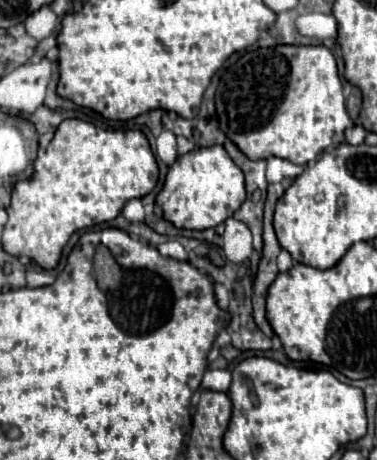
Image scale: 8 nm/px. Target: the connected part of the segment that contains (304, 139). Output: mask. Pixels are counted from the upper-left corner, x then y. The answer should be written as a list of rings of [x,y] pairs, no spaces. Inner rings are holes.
[[[274,45],[266,49],[246,51],[232,67],[224,71],[224,79],[216,91],[216,113],[224,135],[248,159],[282,157],[296,165],[306,165],[314,161],[322,151],[338,147],[344,141],[344,129],[354,125],[346,113],[342,83],[338,77],[334,55],[324,45]]]

